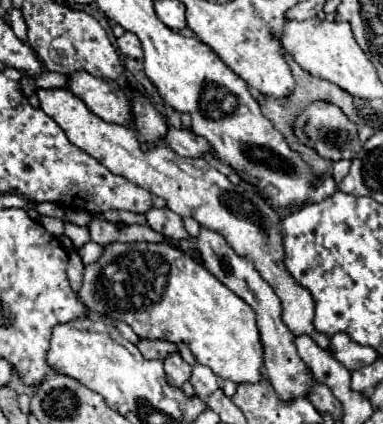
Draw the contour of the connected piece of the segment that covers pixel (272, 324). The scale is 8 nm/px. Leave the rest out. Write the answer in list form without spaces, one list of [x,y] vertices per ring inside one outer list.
[[[200,227],[200,235],[196,237],[196,247],[204,259],[206,269],[228,289],[232,289],[240,299],[244,299],[256,313],[256,325],[260,329],[260,341],[264,345],[264,371],[266,377],[270,379],[274,391],[278,393],[280,399],[290,401],[294,397],[306,397],[308,389],[312,385],[312,373],[310,369],[302,363],[302,359],[296,353],[294,345],[294,335],[290,329],[282,323],[280,317],[280,299],[272,291],[272,287],[258,275],[254,265],[234,253],[234,249],[226,243],[226,239],[206,227]]]

